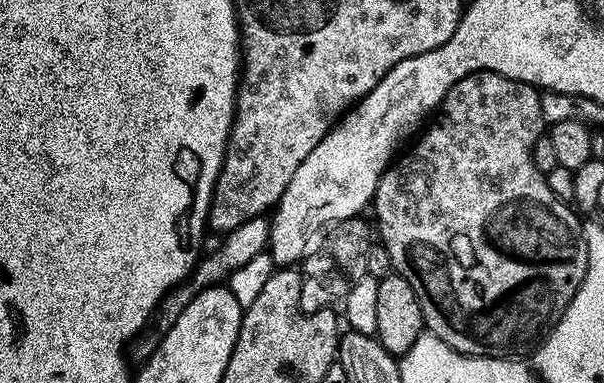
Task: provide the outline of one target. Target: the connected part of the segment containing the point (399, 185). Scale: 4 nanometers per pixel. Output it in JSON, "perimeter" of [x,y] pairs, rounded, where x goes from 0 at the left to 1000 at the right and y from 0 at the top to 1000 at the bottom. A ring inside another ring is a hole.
{"perimeter":[[[805,185],[778,191],[770,206],[750,217],[750,227],[720,287],[717,313],[699,347],[700,360],[662,420],[659,413],[652,428],[634,444],[621,491],[618,548],[621,546],[621,567],[627,574],[624,619],[644,661],[649,705],[662,713],[677,739],[677,749],[684,749],[697,791],[705,867],[727,880],[758,922],[772,922],[776,932],[839,932],[864,924],[859,922],[864,911],[884,914],[906,877],[912,851],[929,833],[935,802],[942,802],[955,749],[962,749],[969,728],[972,705],[972,624],[967,580],[959,580],[960,559],[940,527],[916,509],[906,475],[906,454],[896,449],[882,426],[882,384],[889,363],[902,347],[894,235],[884,222],[843,206],[836,196]]]}

